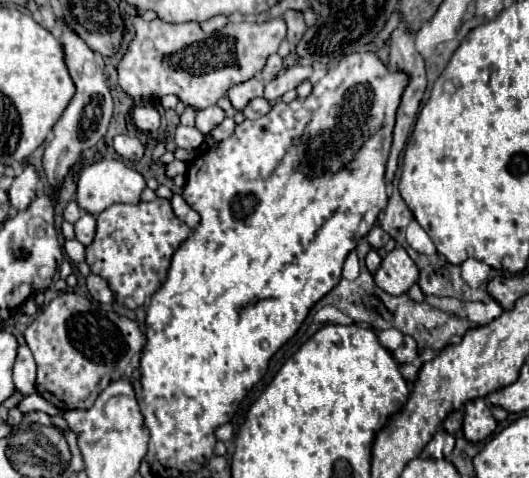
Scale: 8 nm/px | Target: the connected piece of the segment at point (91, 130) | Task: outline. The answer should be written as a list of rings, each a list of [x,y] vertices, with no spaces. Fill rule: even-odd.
[[[64,20],[62,22],[62,28],[64,28],[64,34],[62,34],[62,44],[64,44],[64,60],[66,60],[66,66],[68,66],[68,72],[76,84],[76,94],[74,98],[70,100],[68,108],[64,110],[62,118],[56,122],[54,126],[54,138],[52,142],[46,146],[44,150],[44,156],[42,156],[42,166],[44,166],[44,174],[48,178],[48,184],[52,188],[60,188],[68,170],[78,162],[80,154],[88,148],[92,148],[104,134],[106,134],[106,128],[108,128],[108,122],[112,118],[112,96],[110,96],[110,90],[104,82],[104,72],[102,68],[98,66],[96,62],[96,56],[94,52],[86,46],[86,42],[74,34]]]

